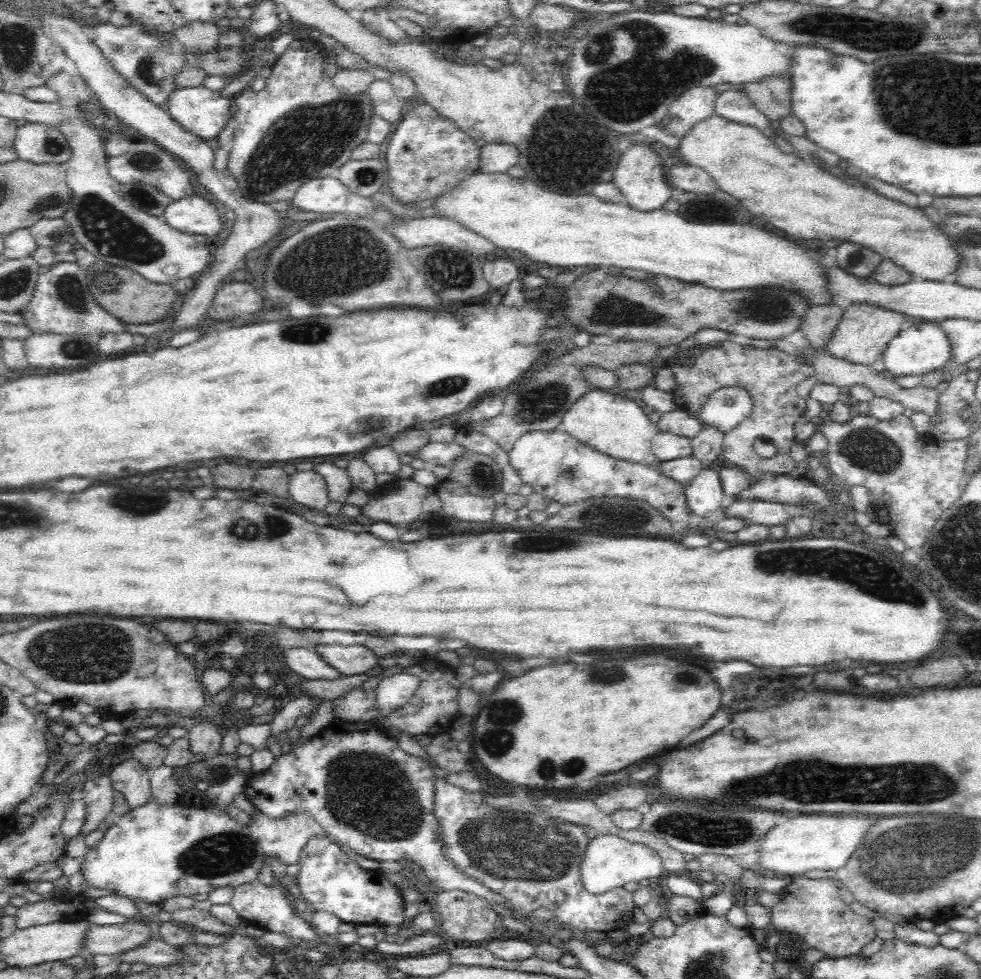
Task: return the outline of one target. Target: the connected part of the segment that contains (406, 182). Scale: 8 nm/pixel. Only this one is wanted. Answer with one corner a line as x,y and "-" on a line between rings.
416,100
412,109
407,110
398,123
393,125
390,137
382,147
381,158
386,165
386,181
383,188
389,188
388,194
403,206
434,200
441,196
444,190
452,188
460,178
478,171
480,153
481,148
476,145
475,139
470,138
451,120
441,118
430,104

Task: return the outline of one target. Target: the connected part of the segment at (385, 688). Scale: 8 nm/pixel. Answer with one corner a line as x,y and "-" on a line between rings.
399,673
391,677
382,678
376,686
376,698
379,708
384,711
398,708
416,693
419,681
414,674

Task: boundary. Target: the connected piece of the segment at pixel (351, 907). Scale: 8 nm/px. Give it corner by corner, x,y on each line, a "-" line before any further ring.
312,837
300,852
297,864
300,867
296,876
298,887
314,911
330,912
340,920
355,925
388,924
402,928
410,924
404,914
402,892
379,869
369,872
360,868
332,838

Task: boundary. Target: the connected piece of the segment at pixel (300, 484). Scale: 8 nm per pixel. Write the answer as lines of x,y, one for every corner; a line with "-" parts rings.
310,468
296,472
289,480
289,496
308,508
324,508
330,502
326,481

